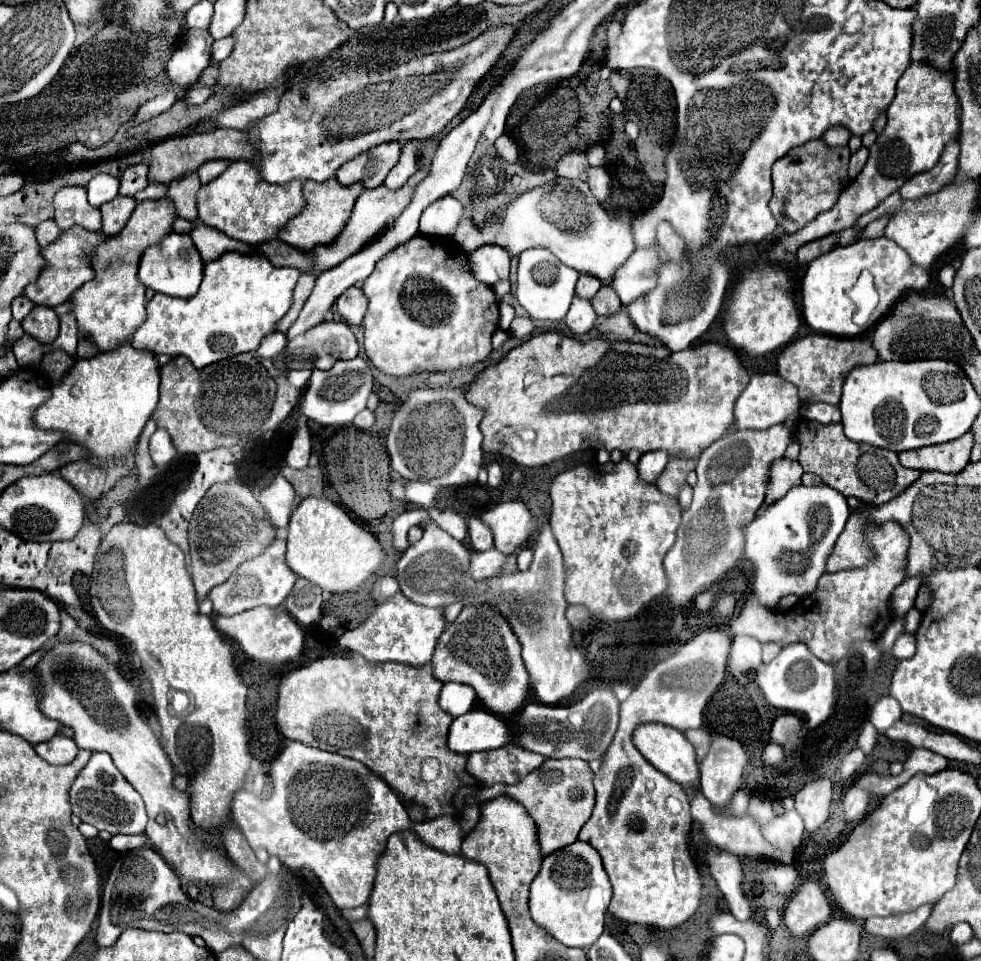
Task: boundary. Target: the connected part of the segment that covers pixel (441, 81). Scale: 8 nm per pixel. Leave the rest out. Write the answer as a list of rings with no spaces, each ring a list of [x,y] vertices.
[[[500,25],[488,27],[480,37],[470,43],[444,53],[414,57],[404,65],[392,65],[382,69],[354,67],[354,63],[328,61],[320,71],[330,77],[326,83],[312,79],[304,83],[302,89],[292,89],[282,95],[280,107],[274,115],[264,117],[254,125],[248,135],[250,141],[258,147],[260,159],[258,167],[262,177],[274,185],[286,185],[292,179],[314,179],[326,181],[336,175],[336,171],[352,161],[356,155],[370,151],[372,147],[388,141],[408,141],[408,139],[430,139],[440,133],[466,105],[476,83],[490,71],[490,67],[500,59],[516,35],[516,27]]]

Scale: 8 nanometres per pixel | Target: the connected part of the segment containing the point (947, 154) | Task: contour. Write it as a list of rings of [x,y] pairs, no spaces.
[[[952,141],[946,145],[940,161],[936,163],[936,167],[932,167],[930,171],[918,173],[914,177],[910,177],[902,189],[900,195],[902,199],[920,199],[932,193],[938,193],[942,187],[946,187],[948,183],[952,183],[956,179],[958,173],[958,153],[960,153],[960,145],[958,141]]]

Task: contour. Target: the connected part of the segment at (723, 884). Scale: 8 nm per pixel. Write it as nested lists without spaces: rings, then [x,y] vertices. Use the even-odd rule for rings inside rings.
[[[708,849],[706,853],[706,861],[710,865],[710,873],[716,879],[728,907],[730,913],[738,919],[738,921],[748,921],[752,915],[752,909],[748,905],[748,899],[744,897],[742,891],[742,879],[744,879],[744,871],[740,867],[740,861],[736,855],[726,853],[722,849]]]

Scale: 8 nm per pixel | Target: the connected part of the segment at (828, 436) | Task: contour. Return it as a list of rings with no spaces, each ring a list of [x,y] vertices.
[[[800,419],[794,427],[794,437],[800,443],[800,465],[804,471],[820,475],[826,485],[840,491],[844,497],[856,497],[868,505],[882,505],[902,493],[912,481],[918,479],[920,471],[906,469],[900,465],[898,455],[888,449],[878,449],[866,445],[858,445],[842,433],[840,423],[822,425],[818,421]]]

